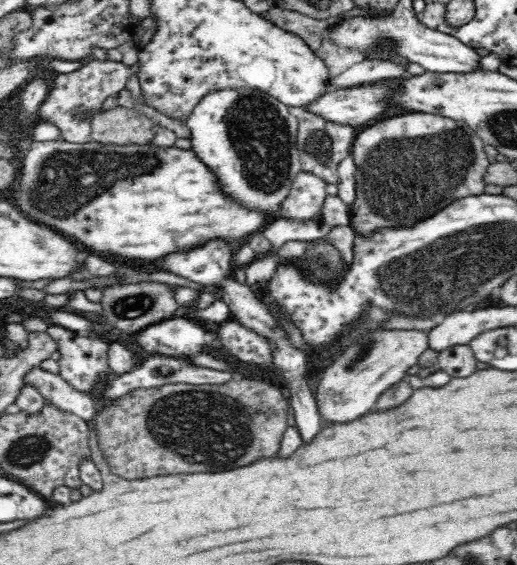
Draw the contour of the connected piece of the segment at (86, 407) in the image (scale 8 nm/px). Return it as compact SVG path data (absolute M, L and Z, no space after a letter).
M32 366L23 376L25 386L35 388L47 404L53 404L62 412L71 412L74 416L91 422L96 414L96 398L93 394L84 394L74 390L60 375Z

